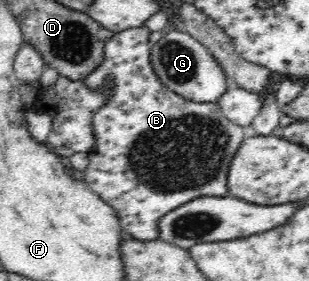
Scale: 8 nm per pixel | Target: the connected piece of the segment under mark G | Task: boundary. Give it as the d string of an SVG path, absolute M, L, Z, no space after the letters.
M172 30L166 33L158 43L151 46L150 60L162 84L188 102L217 102L231 85L220 63L187 32Z

